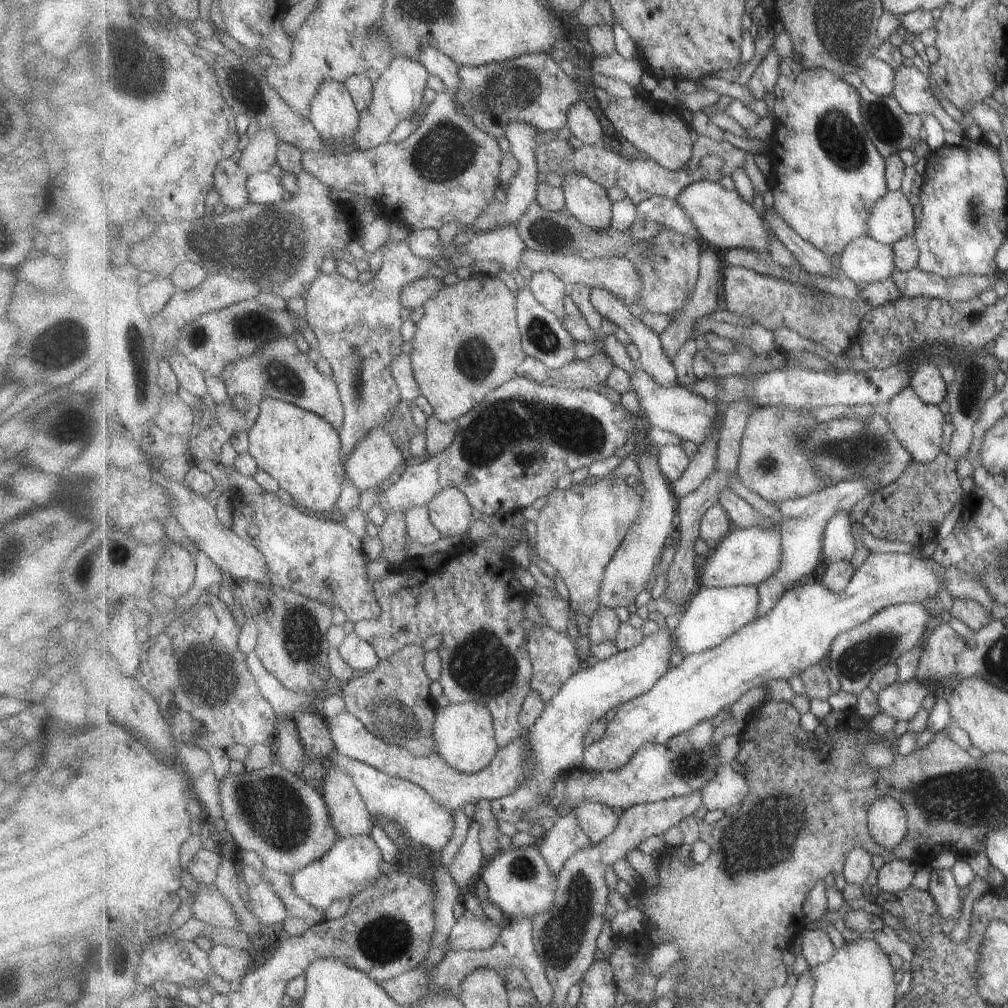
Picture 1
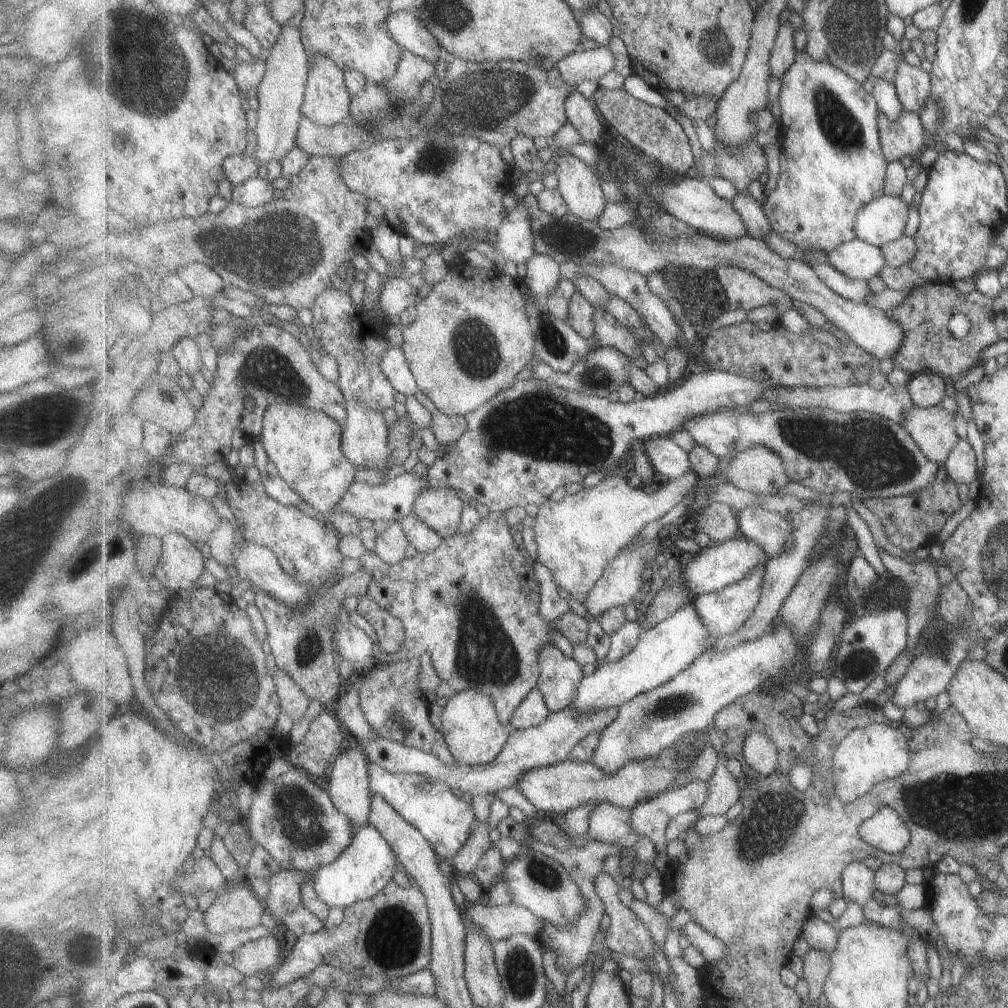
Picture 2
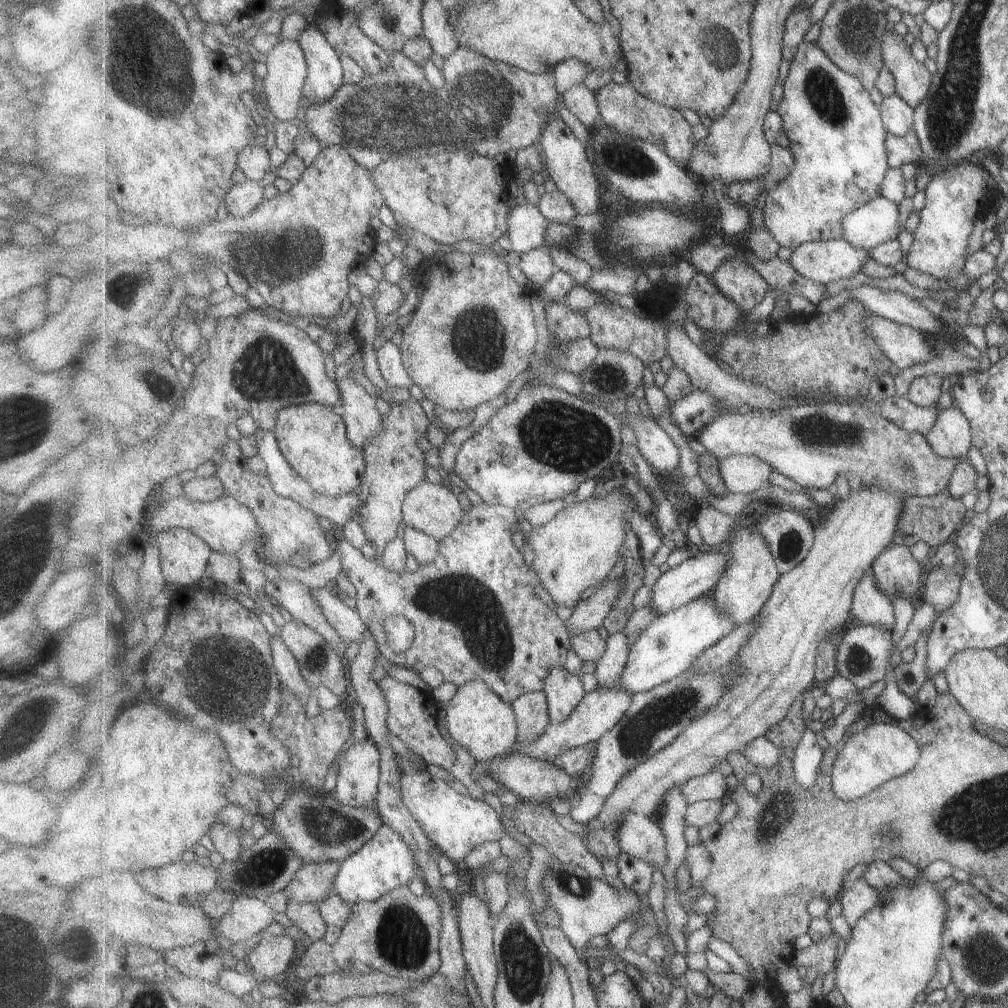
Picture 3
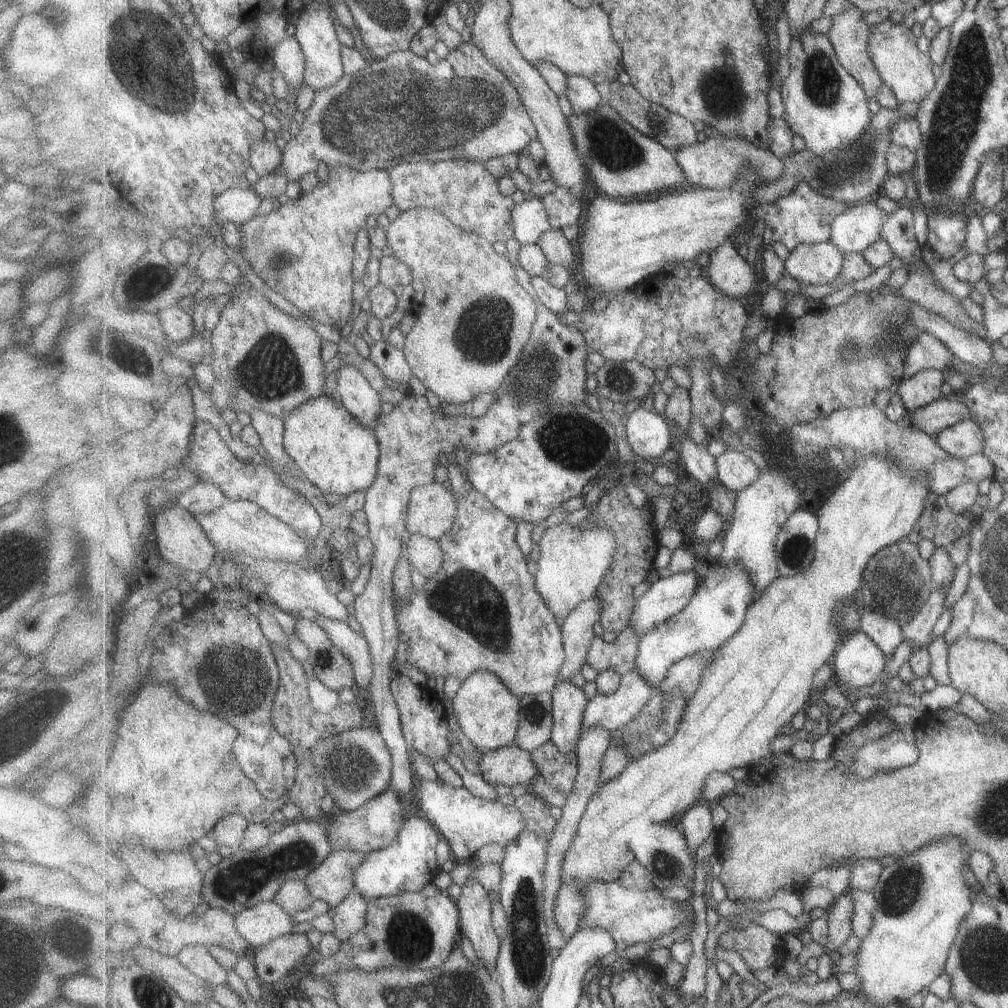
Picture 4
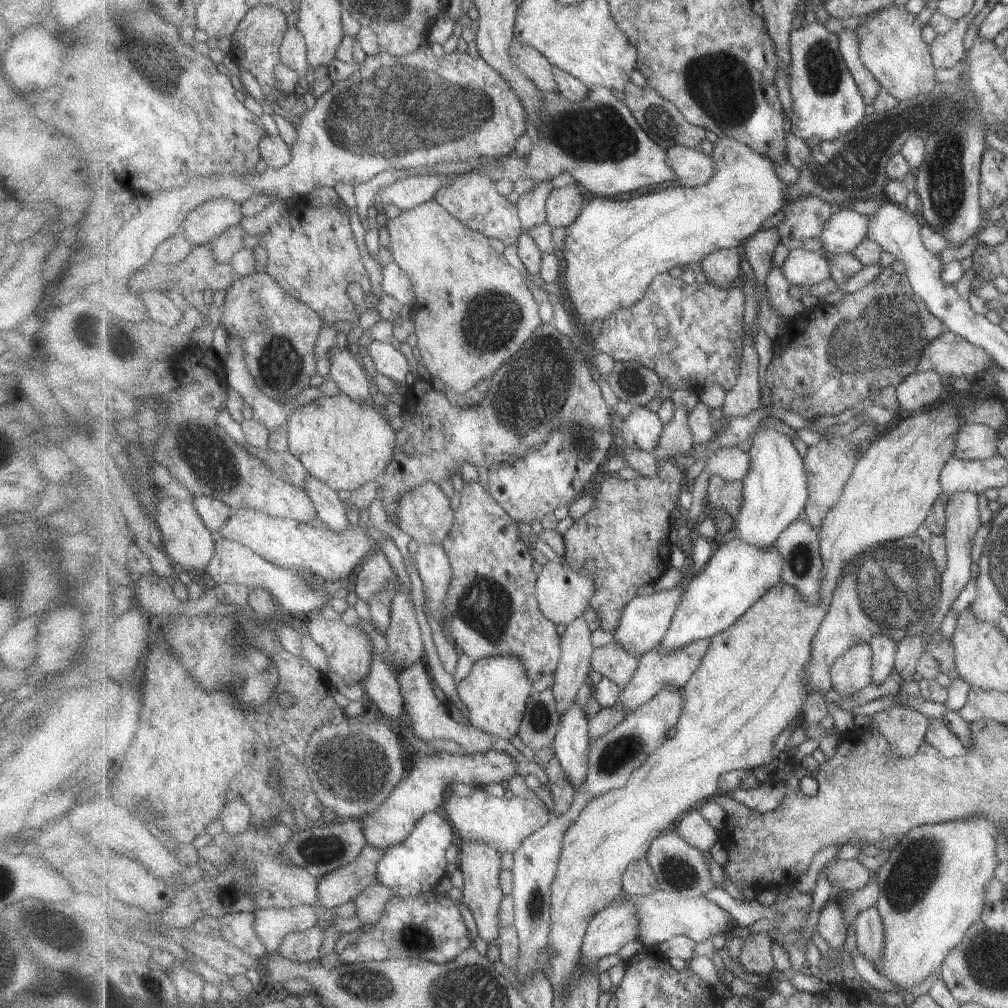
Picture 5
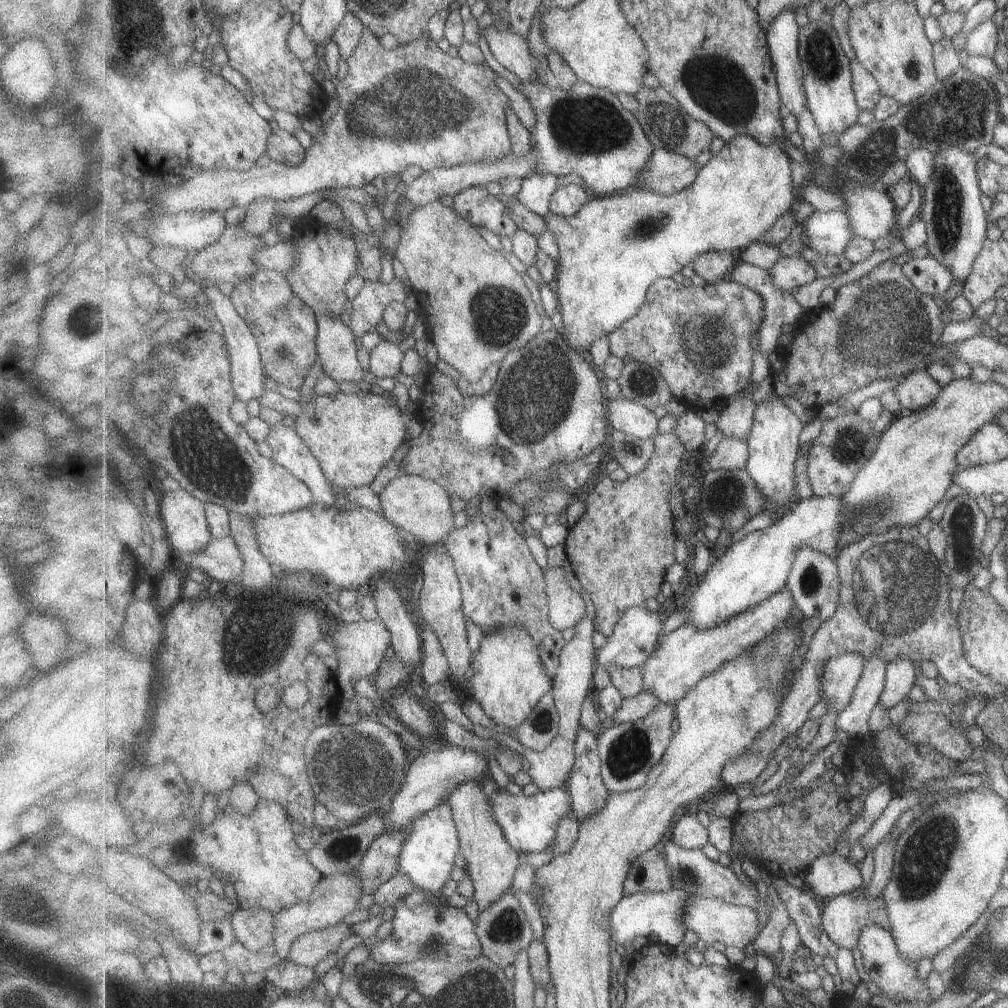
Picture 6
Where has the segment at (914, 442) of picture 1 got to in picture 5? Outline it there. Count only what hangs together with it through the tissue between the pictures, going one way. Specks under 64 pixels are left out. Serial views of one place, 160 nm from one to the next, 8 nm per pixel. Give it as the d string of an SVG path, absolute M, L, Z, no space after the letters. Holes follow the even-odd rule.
M967 423L956 438L955 456L960 459L991 459L998 454L998 431L981 423Z

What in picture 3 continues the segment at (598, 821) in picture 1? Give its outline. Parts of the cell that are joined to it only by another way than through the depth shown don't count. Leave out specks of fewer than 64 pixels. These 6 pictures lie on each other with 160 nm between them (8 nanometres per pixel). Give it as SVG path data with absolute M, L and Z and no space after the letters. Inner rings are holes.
M628 813L618 839L625 853L646 860L652 868L663 874L668 863L667 839L656 819L644 814Z

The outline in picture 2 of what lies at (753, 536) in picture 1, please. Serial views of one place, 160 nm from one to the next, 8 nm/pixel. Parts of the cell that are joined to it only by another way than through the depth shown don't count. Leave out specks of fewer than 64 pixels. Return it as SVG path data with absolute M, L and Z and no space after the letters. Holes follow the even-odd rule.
M743 535L722 543L710 543L689 562L683 561L682 587L691 598L720 591L731 583L744 579L756 566L765 565L768 560L764 548Z

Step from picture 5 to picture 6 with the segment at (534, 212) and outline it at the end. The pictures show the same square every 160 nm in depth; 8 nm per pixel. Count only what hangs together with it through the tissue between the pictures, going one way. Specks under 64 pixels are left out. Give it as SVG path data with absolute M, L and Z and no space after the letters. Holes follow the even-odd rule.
M535 171L524 179L517 198L533 212L546 218L550 211L550 200L560 187L559 177L553 173Z

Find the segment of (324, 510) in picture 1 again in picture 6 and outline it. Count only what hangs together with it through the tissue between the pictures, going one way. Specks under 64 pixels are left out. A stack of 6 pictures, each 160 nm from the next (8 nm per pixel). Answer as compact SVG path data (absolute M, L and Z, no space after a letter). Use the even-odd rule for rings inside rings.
M348 393L316 397L295 418L297 434L317 457L323 472L335 488L370 485L381 469L409 438L406 418L395 403L383 395Z

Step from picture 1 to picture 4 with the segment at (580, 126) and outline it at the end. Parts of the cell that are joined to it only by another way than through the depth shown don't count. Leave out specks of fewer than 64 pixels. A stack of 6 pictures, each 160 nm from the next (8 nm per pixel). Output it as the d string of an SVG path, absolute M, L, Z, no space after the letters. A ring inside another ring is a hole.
M569 75L566 95L571 99L573 113L583 114L596 108L605 100L603 87L595 86L590 78L581 75Z

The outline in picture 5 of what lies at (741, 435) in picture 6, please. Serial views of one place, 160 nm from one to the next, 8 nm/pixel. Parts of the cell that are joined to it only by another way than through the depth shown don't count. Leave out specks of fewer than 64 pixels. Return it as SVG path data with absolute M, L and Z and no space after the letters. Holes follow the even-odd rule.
M747 334L744 342L744 360L741 363L741 376L735 387L727 392L723 412L727 416L747 416L759 410L761 404L761 378L755 335Z

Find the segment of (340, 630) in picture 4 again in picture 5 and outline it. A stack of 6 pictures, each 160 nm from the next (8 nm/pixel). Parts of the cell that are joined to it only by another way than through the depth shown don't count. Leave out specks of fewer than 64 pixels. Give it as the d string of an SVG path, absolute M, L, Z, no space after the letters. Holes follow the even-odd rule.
M374 650L372 670L364 678L361 686L365 691L365 699L376 704L383 712L385 720L399 719L406 711L398 675L399 673L385 662L381 654Z

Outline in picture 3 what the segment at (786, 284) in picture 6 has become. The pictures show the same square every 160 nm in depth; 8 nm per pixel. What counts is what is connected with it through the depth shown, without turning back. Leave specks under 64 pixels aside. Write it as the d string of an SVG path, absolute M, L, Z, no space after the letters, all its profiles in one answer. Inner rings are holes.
M843 238L828 241L807 241L797 247L789 261L803 276L811 280L829 284L839 278L849 278L857 272L862 272L866 260L871 258L870 251L853 246Z

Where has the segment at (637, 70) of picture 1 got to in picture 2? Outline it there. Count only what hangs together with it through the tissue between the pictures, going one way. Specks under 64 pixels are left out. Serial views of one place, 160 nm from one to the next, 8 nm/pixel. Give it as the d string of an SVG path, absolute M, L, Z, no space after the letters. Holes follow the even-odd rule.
M604 46L577 50L557 64L563 80L570 84L571 88L583 80L597 82L608 72L613 71L613 66L615 66L615 56L608 47Z

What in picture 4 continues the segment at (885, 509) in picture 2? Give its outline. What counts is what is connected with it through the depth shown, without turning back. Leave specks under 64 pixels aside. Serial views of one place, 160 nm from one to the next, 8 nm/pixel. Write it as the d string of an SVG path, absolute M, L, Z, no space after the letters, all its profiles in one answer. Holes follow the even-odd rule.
M931 493L926 501L924 515L907 538L915 544L931 539L937 547L949 546L969 533L973 523L985 510L986 508L976 505L960 515L953 512L945 495Z

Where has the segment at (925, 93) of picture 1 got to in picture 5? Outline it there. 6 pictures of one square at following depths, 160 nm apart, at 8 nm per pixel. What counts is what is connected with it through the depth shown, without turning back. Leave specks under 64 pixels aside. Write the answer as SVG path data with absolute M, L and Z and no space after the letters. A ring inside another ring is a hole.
M893 4L872 13L855 30L860 38L861 60L880 81L882 88L895 98L906 101L931 92L938 85L930 48L938 34L928 23L921 27L917 15Z

